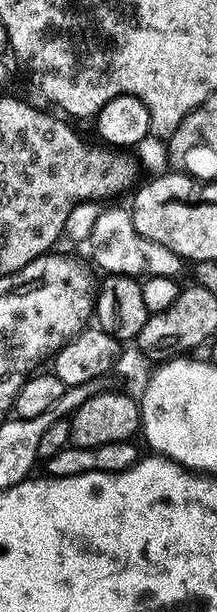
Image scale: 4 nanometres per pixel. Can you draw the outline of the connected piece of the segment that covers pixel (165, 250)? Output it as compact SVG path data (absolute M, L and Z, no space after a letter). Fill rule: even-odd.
M102 208L101 214L95 221L94 230L91 231L87 240L87 246L93 252L94 262L92 261L92 264L98 270L101 268L100 272L105 275L118 273L141 279L153 276L178 278L179 273L185 267L184 258L176 255L169 247L155 243L154 240L149 240L145 236L139 235L139 231L135 231L133 215L128 208Z

